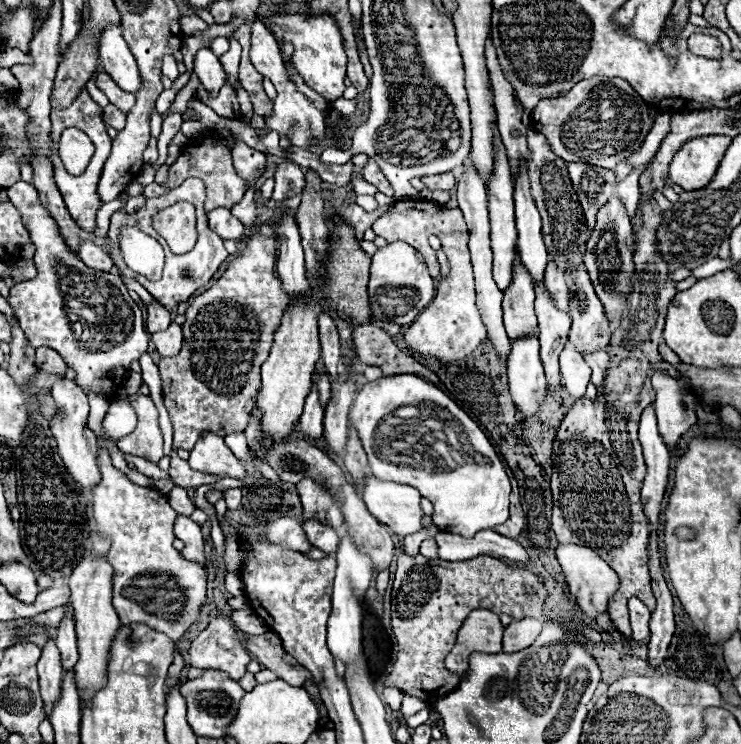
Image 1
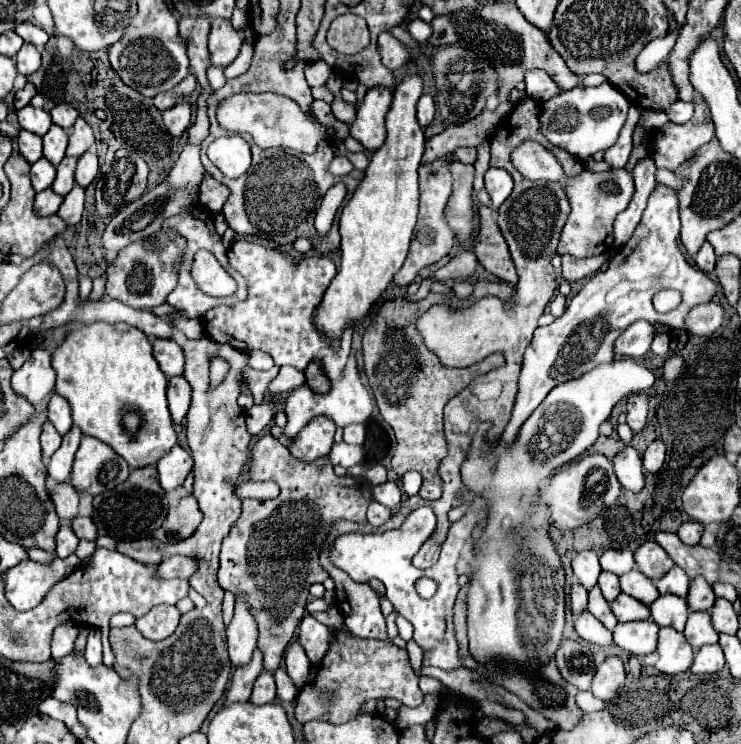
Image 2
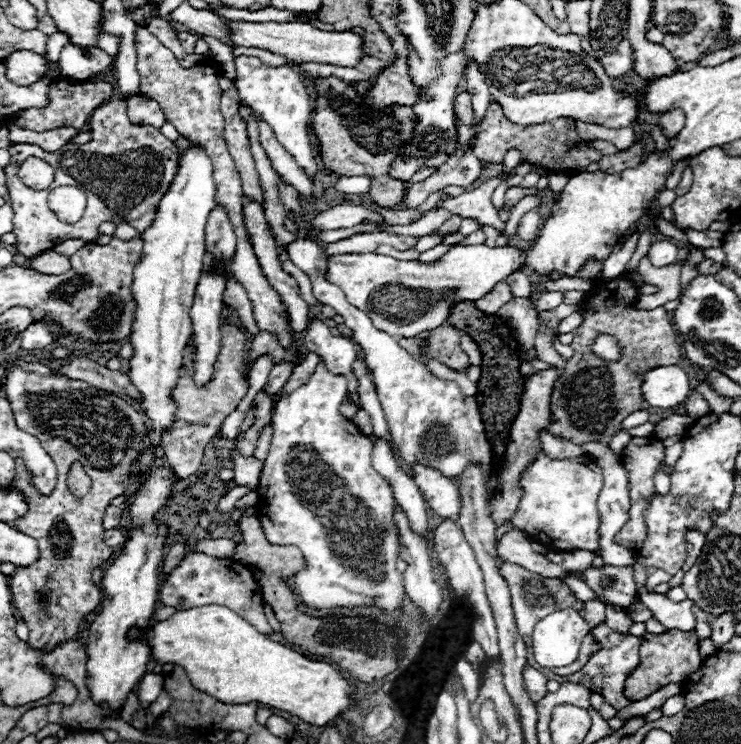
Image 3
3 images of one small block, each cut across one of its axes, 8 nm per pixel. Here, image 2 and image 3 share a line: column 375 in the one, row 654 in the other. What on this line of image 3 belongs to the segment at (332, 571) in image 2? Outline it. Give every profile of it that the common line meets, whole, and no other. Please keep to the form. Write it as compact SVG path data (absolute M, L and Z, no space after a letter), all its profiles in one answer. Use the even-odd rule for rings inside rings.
M606 622L594 626L594 628L590 630L590 634L592 634L592 638L600 644L600 650L594 652L594 654L590 656L590 660L588 660L578 672L574 672L574 674L570 674L570 676L555 674L548 668L540 667L536 661L527 661L527 664L545 674L548 680L578 682L578 684L586 686L588 690L592 690L592 692L596 692L596 694L602 694L608 704L612 704L612 706L616 706L616 708L624 708L626 704L630 704L630 702L626 700L626 696L622 694L622 690L624 690L624 680L626 680L626 676L628 676L628 674L638 666L638 662L640 662L638 648L640 648L640 642L642 642L642 640L640 640L638 636L632 636L632 634L620 634L620 632L612 630Z

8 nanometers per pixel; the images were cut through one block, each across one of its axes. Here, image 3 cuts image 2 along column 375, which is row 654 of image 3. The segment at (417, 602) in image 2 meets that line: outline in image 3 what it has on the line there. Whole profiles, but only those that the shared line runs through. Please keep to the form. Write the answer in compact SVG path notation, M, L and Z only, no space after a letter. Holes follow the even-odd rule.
M564 609L549 614L536 624L532 650L540 666L562 668L578 658L580 644L588 630L586 620L576 616L578 614L570 614L570 609Z

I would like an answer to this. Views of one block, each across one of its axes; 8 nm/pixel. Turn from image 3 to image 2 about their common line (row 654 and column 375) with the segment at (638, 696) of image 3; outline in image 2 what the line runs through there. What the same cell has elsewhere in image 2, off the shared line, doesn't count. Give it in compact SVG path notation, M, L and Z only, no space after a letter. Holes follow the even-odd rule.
M344 626L342 628L334 628L332 630L332 642L328 648L328 654L322 658L318 672L316 672L316 686L314 686L320 694L310 694L310 684L304 686L304 690L300 690L298 698L296 698L296 720L300 724L306 724L310 720L322 718L328 720L332 724L344 724L348 720L352 720L358 712L360 706L368 700L382 700L382 698L396 698L406 706L420 706L424 700L422 690L418 688L418 676L412 670L410 662L408 662L408 652L394 646L392 642L382 642L382 640L364 640L364 638L352 638ZM328 692L334 692L332 698L328 698Z

